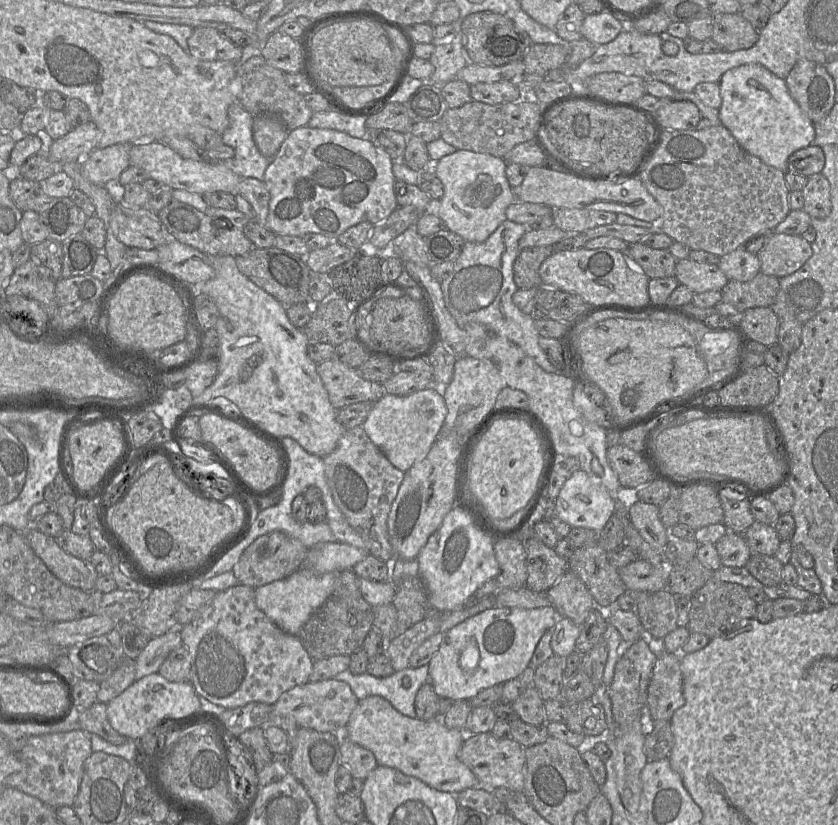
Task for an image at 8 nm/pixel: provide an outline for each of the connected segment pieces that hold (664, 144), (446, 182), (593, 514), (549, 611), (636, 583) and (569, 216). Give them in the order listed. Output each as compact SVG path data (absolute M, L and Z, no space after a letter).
M722 124L701 129L701 130L666 130L661 129L658 141L651 154L643 162L638 172L639 178L648 192L656 199L663 208L663 215L657 223L657 228L670 236L674 241L688 245L692 250L703 250L719 257L736 250L742 246L748 239L758 233L771 233L775 227L782 222L788 213L790 190L785 181L785 171L769 166L745 151L731 134L731 132Z
M467 150L442 157L438 162L432 162L433 172L444 186L444 195L439 201L433 202L429 213L435 213L446 224L447 229L460 235L466 242L482 243L497 227L506 220L506 209L515 201L514 189L506 178L506 161L490 154L476 153Z
M583 470L574 472L564 483L555 503L555 516L571 527L601 531L614 511L616 501L601 483L593 481Z
M551 605L522 609L494 607L444 633L439 650L428 664L429 680L439 698L470 701L480 691L518 677L528 666L541 637L558 621Z
M636 559L618 569L619 576L627 591L656 592L668 586L666 565L654 566L646 560Z
M553 209L554 226L566 233L585 230L616 222L617 214L604 210Z

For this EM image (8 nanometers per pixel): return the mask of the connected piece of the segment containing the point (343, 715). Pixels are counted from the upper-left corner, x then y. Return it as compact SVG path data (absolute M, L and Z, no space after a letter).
M327 679L307 682L293 687L278 698L272 705L270 722L276 722L280 718L291 716L301 728L342 733L358 701L350 686L344 681Z

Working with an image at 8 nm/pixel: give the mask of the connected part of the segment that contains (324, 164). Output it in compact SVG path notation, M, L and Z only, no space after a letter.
M309 126L290 130L265 171L264 183L270 193L266 227L276 235L302 237L306 233L318 233L337 241L339 235L358 223L379 224L398 207L393 164L391 157L368 139Z

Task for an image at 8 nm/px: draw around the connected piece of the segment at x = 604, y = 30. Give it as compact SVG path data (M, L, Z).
M608 12L586 15L581 26L582 37L594 45L614 40L624 29L624 23Z

